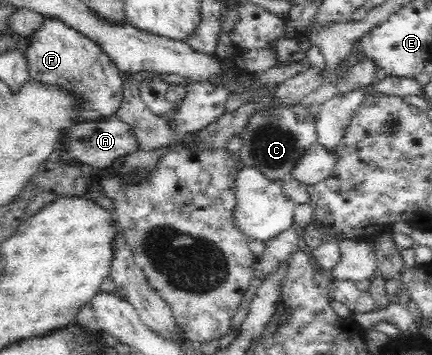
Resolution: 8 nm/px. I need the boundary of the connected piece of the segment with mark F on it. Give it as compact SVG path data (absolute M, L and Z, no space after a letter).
M45 16L28 38L24 48L28 71L33 79L43 83L59 83L73 93L83 95L85 104L79 106L79 122L96 121L111 116L121 106L124 79L117 65L91 37L67 25L57 17Z

